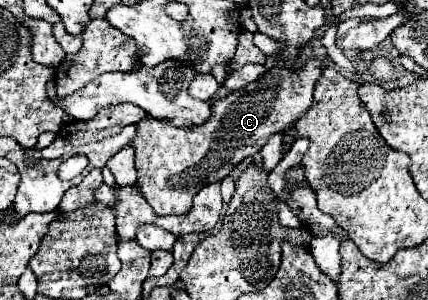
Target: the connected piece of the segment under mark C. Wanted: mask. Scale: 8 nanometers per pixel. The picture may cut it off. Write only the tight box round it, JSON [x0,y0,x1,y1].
[130,59,322,217]

